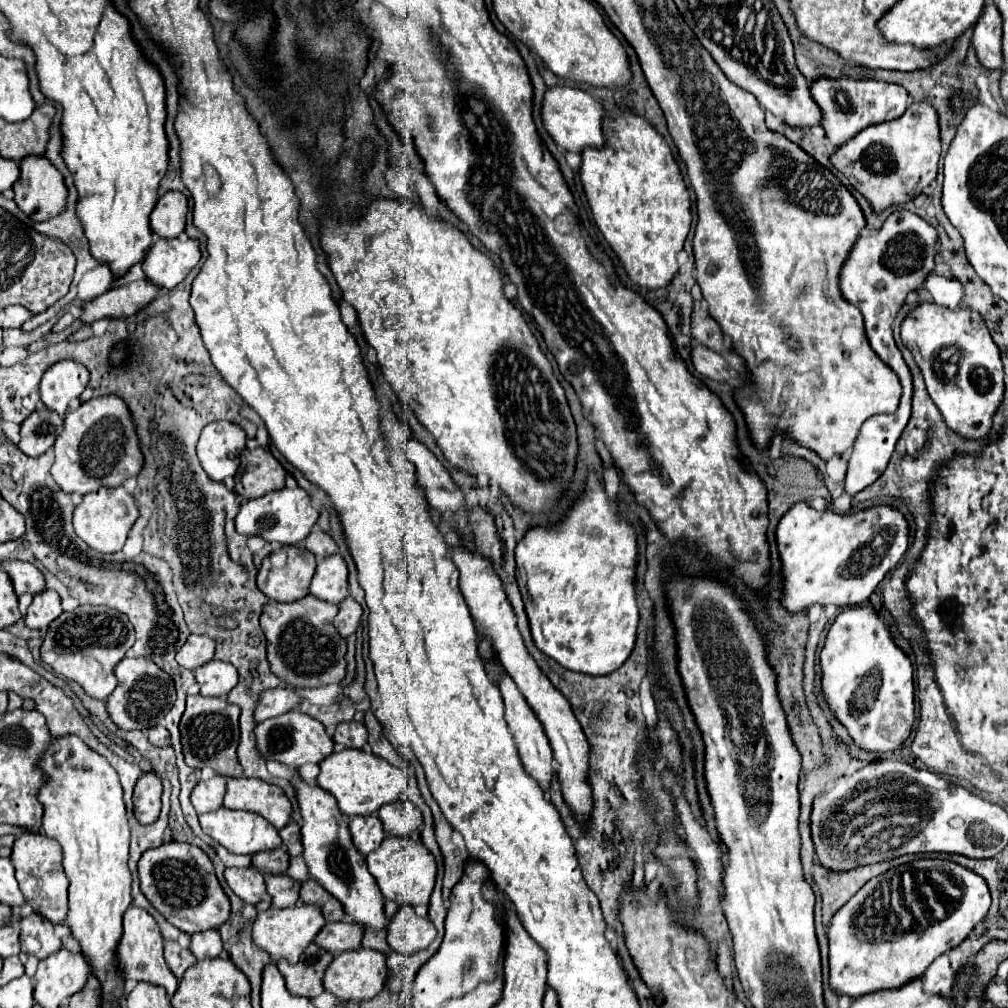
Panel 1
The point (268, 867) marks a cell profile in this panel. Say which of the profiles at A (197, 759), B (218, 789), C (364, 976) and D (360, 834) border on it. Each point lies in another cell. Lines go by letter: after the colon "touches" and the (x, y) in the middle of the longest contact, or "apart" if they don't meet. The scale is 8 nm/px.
A: apart
B: apart
C: apart
D: apart

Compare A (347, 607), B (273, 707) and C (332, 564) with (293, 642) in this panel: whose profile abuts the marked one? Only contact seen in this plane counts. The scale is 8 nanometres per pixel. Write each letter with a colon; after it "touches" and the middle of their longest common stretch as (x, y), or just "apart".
A: touches (335, 626)
B: touches (294, 687)
C: touches (323, 599)

